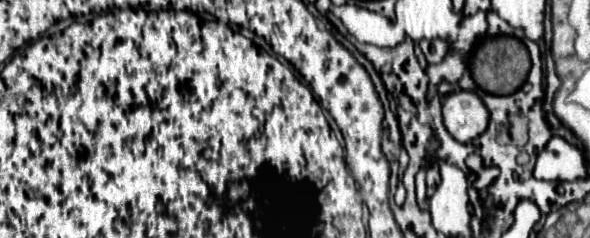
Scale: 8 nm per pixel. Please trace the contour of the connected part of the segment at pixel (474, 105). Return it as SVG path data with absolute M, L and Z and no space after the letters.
M454 91L442 103L444 127L460 141L468 143L488 127L488 109L474 91Z

